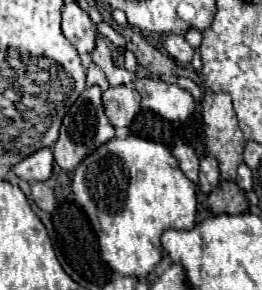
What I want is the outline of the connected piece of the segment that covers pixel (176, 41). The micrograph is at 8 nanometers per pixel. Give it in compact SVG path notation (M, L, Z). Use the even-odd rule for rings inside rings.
M165 35L165 49L167 53L179 63L179 65L189 65L193 59L193 47L185 41L181 35Z

